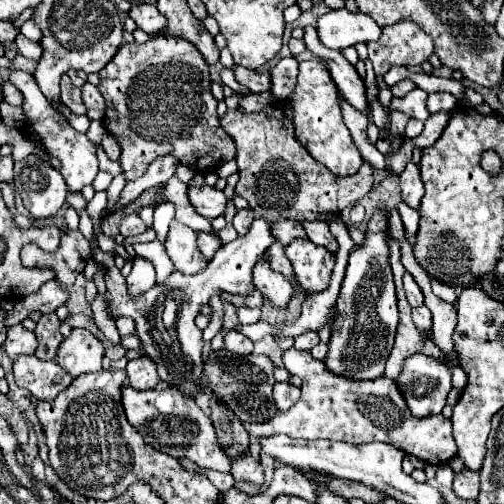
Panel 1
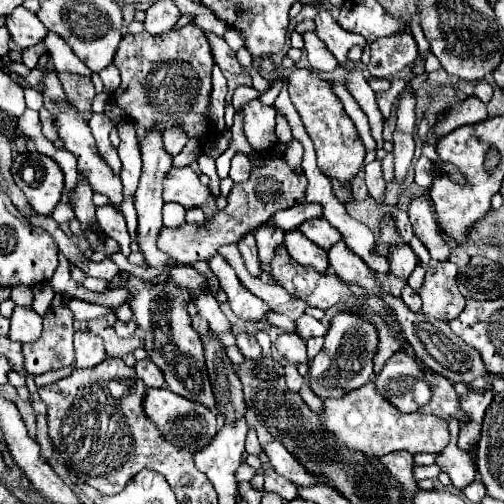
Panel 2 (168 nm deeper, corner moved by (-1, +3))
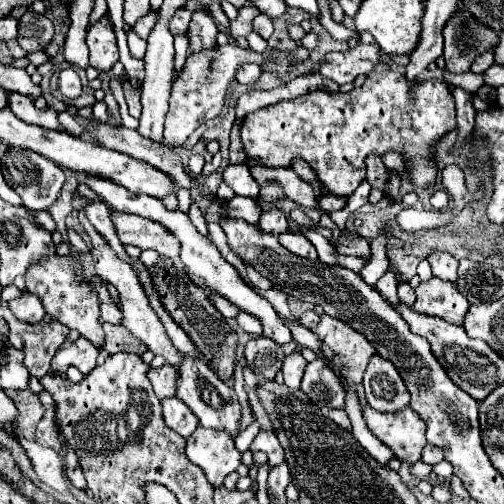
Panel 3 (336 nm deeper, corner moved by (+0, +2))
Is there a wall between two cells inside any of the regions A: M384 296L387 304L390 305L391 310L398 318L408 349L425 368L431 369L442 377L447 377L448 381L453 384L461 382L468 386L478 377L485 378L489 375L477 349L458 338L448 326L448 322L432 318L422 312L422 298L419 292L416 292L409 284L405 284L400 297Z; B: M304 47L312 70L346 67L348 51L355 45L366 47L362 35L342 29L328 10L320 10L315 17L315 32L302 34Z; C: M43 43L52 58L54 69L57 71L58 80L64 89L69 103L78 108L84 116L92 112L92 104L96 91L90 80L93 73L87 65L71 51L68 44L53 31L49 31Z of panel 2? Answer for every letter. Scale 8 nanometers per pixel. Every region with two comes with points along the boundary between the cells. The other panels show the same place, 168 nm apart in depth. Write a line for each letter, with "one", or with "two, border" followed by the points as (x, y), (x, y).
A: two, border (400, 297), (409, 308), (421, 312)
B: two, border (315, 32), (327, 49), (339, 65)
C: two, border (57, 72), (68, 71), (82, 74), (89, 78)

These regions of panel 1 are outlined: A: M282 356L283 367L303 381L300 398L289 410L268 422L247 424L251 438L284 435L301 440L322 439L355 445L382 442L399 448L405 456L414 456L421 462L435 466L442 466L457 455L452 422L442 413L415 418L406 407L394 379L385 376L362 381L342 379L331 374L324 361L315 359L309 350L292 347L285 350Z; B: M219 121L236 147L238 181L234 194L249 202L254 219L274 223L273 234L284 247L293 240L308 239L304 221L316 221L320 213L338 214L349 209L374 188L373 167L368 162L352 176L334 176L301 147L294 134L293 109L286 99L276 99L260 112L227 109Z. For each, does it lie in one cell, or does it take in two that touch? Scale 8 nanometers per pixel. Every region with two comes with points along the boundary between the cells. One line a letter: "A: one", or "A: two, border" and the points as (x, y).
A: one
B: two, border (274, 223), (283, 219), (295, 219), (302, 223)

